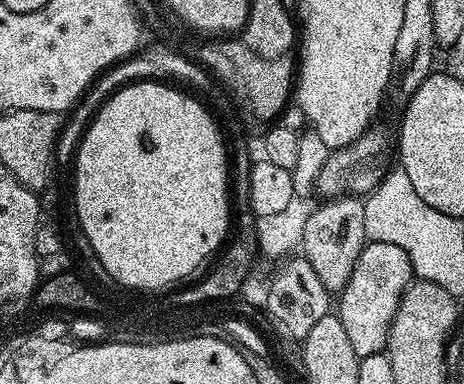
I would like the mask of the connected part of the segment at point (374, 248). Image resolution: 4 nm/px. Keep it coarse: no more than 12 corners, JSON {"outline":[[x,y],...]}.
{"outline":[[369,241],[338,313],[357,358],[387,347],[413,278],[398,244]]}

